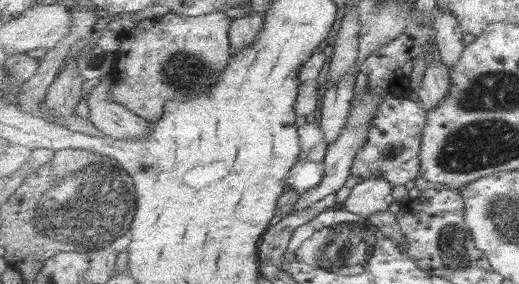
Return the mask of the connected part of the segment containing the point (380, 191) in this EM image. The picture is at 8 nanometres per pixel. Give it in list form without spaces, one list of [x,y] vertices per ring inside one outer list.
[[[370,178],[353,187],[343,207],[364,219],[368,215],[385,213],[395,202],[392,198],[392,185],[384,178]]]

